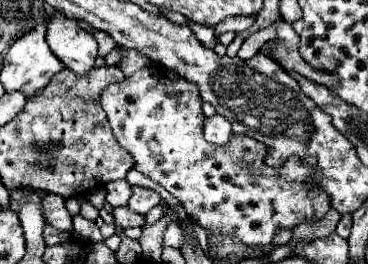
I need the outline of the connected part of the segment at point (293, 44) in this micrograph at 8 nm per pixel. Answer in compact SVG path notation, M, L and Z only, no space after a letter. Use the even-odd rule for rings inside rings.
M283 19L273 23L277 27L277 47L273 51L273 57L287 69L293 73L299 73L311 81L317 81L329 89L333 89L337 85L337 77L333 73L323 73L313 69L311 65L307 65L307 61L303 61L299 49L299 35L295 33L295 29L285 23Z

